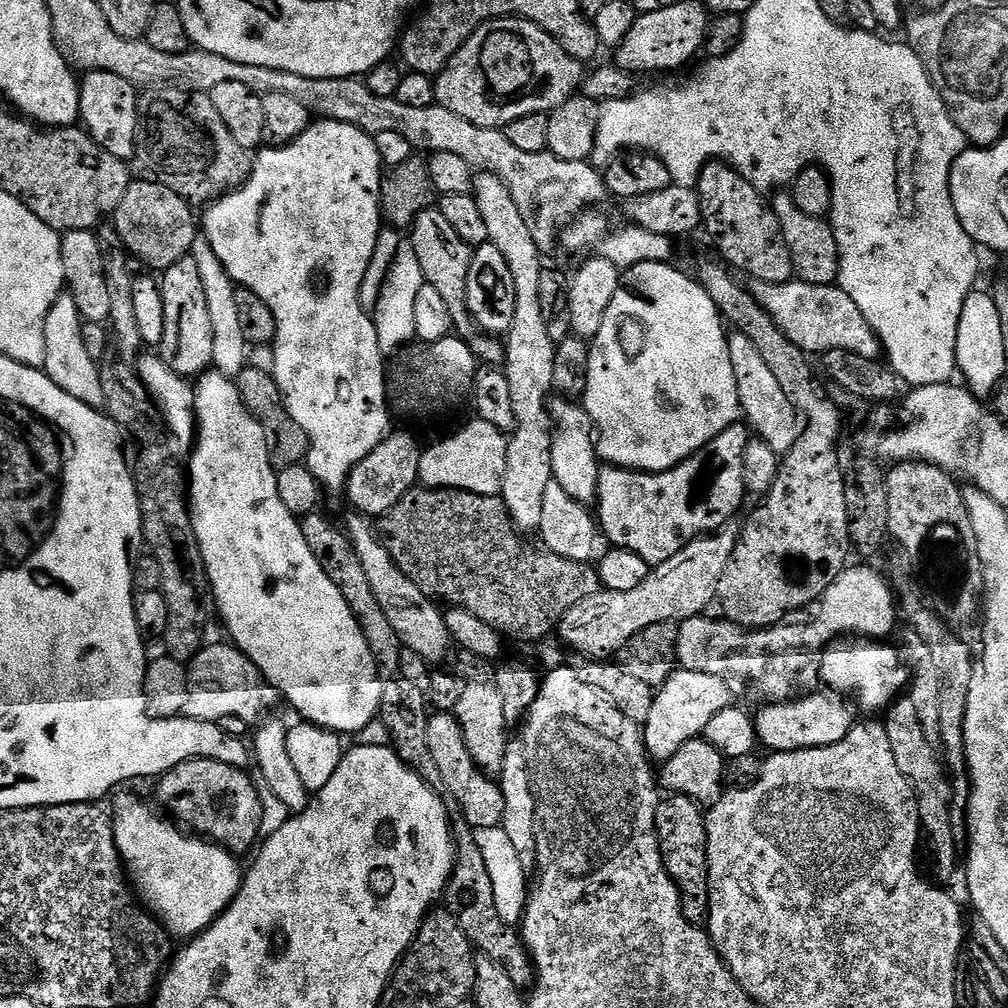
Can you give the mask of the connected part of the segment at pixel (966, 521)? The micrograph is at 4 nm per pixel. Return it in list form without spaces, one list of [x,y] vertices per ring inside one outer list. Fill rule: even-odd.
[[[896,462],[887,469],[886,475],[886,498],[888,499],[888,535],[894,541],[897,540],[899,547],[902,549],[909,561],[918,558],[920,541],[924,538],[925,532],[932,524],[952,523],[954,529],[960,532],[962,540],[965,541],[966,550],[969,554],[976,551],[976,539],[974,538],[974,526],[970,526],[970,518],[966,510],[964,493],[961,485],[944,469],[939,468],[937,464],[927,462]]]

